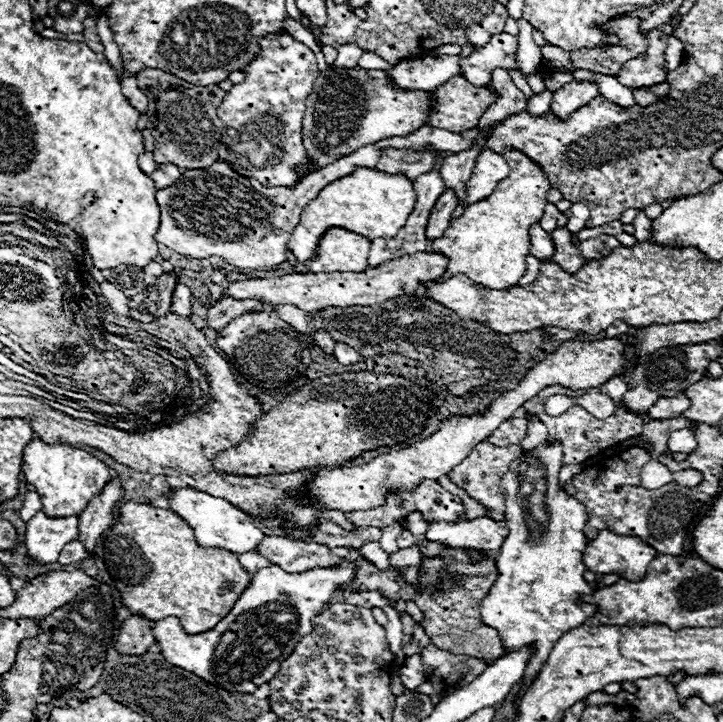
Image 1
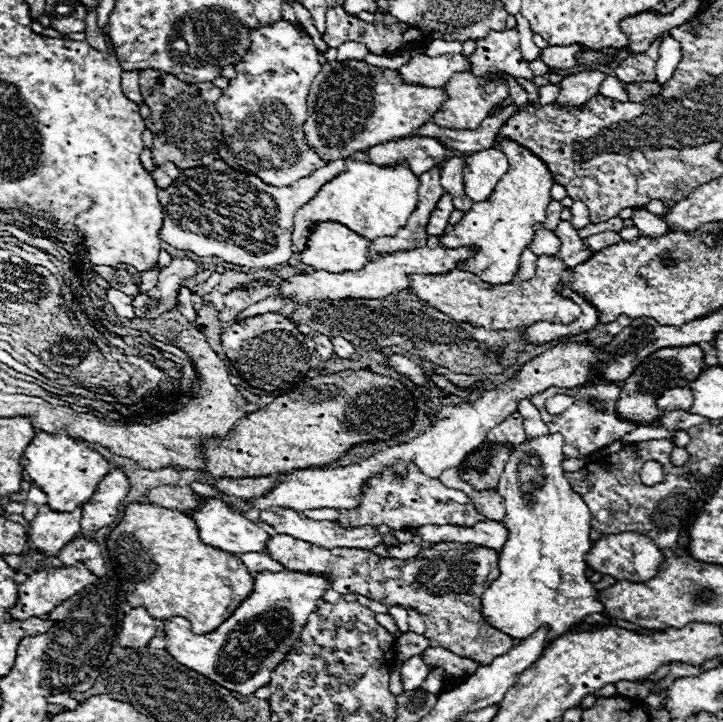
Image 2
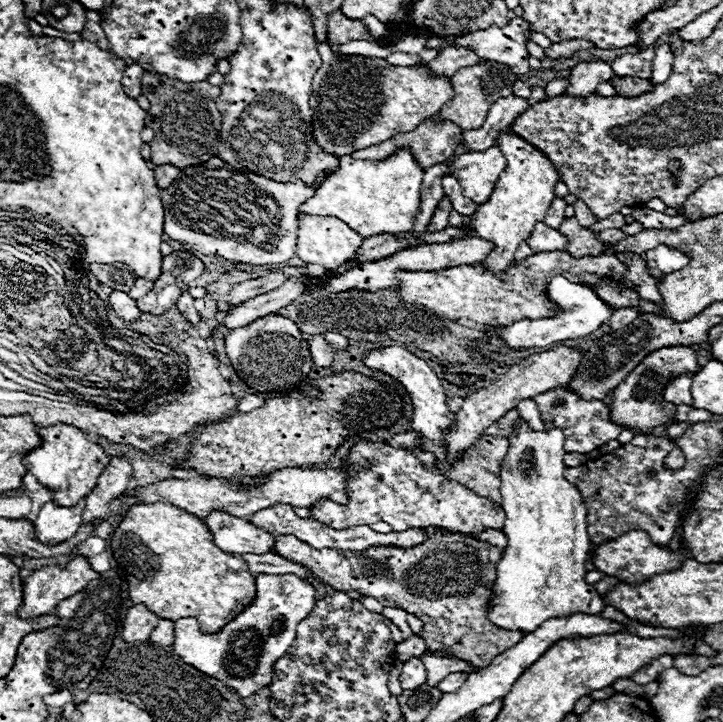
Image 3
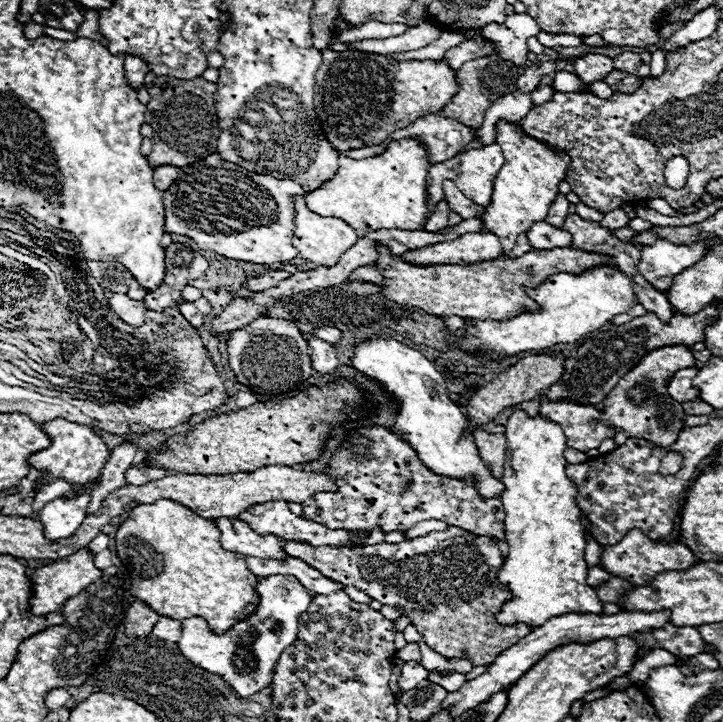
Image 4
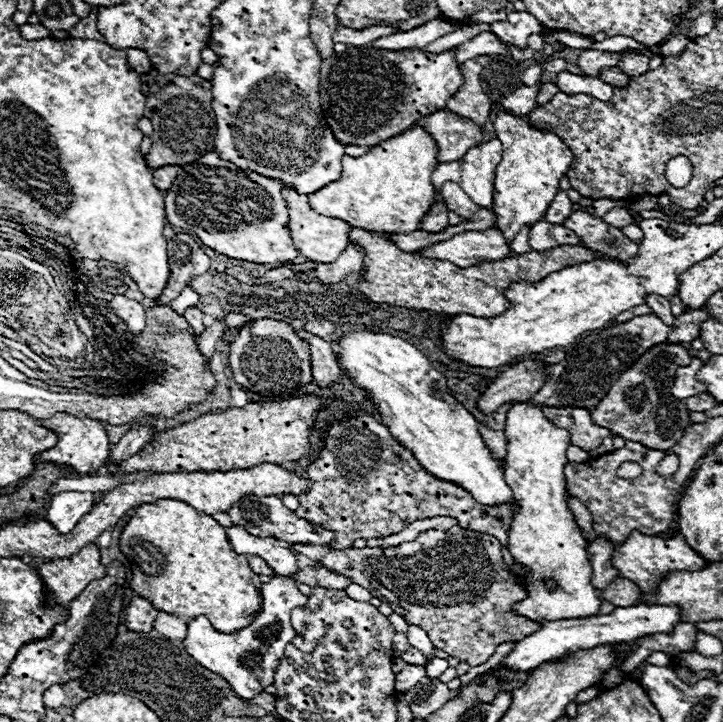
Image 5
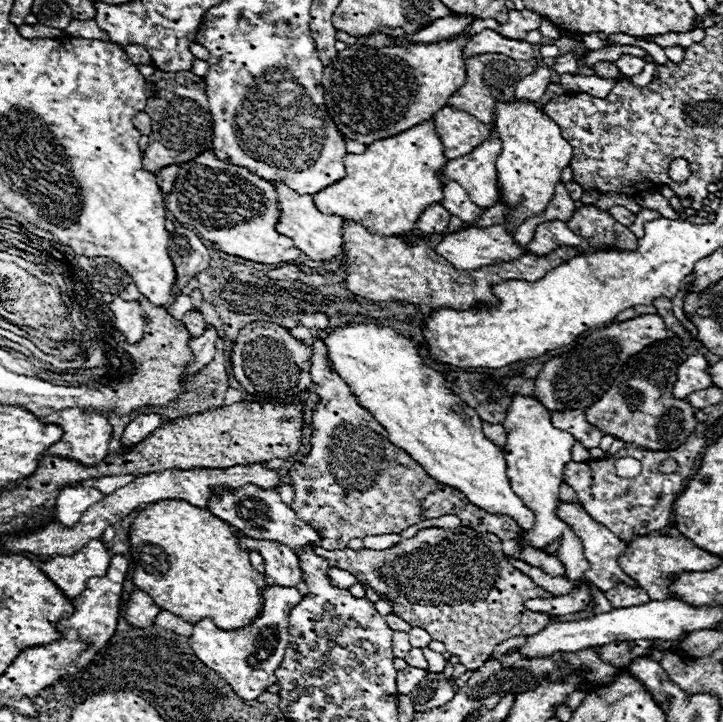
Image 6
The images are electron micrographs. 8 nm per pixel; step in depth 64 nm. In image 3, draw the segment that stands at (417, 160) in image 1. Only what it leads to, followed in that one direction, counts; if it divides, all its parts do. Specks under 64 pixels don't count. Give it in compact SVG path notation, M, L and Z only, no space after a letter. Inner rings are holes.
M428 118L428 120L424 120L424 124L418 124L412 132L398 132L396 136L376 144L376 146L368 146L364 150L356 150L350 156L352 158L368 158L368 160L384 160L390 154L394 154L398 148L408 146L414 152L414 156L420 162L420 166L422 168L430 168L430 166L442 164L442 162L446 162L446 160L450 160L454 156L454 150L460 146L460 136L462 136L462 128L460 126L456 126L456 124L448 122L448 120L442 122L442 120Z

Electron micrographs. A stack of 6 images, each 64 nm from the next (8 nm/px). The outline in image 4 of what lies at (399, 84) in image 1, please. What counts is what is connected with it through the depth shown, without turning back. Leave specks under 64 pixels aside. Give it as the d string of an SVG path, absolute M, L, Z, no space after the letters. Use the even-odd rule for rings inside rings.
M478 34L476 38L466 40L466 42L462 42L462 44L454 46L454 48L450 48L450 50L446 52L446 56L444 56L444 58L448 60L450 68L458 70L464 62L474 60L474 58L480 58L480 56L490 56L494 50L496 50L496 48L494 48L494 44L492 44L490 40L486 40L484 36L480 36L480 34Z

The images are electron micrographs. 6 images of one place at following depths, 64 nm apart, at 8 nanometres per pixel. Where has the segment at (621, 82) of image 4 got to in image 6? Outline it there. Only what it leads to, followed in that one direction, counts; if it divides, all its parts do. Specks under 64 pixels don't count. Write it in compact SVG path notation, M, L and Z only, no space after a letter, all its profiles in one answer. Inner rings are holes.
M614 62L612 64L596 64L594 66L594 72L600 78L622 78L622 74L618 72L618 68L616 68Z

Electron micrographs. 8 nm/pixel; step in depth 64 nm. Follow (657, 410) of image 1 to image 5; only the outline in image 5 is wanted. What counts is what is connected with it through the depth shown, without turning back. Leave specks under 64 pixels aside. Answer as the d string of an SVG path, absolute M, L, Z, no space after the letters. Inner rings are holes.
M692 358L688 366L680 366L676 370L676 380L674 380L674 386L670 388L670 394L678 400L684 400L700 392L706 392L706 386L700 380L696 380L696 374L700 372L702 366L704 362L700 358Z

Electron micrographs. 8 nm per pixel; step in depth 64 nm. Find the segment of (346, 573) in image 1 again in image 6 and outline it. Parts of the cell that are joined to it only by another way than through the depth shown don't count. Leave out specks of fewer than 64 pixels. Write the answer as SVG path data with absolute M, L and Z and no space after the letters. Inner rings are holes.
M268 586L262 594L264 606L258 618L238 630L222 630L212 620L204 618L194 624L194 634L190 636L190 646L194 654L230 682L234 692L244 700L256 700L266 692L268 686L276 684L274 670L284 658L286 646L290 642L288 634L288 616L290 610L302 602L302 596L296 588L286 586Z

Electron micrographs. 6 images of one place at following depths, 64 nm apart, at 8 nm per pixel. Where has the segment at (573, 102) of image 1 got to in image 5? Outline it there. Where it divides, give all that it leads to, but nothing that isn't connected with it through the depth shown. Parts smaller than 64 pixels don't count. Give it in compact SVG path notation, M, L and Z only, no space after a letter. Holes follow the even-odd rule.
M584 50L578 58L578 66L586 72L586 76L598 76L604 66L616 66L624 52L636 50L622 50L622 52L600 52L600 50Z

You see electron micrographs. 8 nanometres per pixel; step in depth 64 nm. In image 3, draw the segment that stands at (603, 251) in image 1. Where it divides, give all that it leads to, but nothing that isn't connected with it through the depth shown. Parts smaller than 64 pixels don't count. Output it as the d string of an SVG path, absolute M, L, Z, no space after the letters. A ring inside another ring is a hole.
M608 229L605 231L600 232L598 239L600 242L608 242L608 244L615 244L620 242L622 238L624 238L626 234L622 232L620 229Z

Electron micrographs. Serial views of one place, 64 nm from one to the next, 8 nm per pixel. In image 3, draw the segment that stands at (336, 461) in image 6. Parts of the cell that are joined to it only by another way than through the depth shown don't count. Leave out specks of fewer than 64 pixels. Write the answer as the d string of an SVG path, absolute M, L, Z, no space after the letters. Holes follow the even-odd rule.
M320 334L312 336L308 340L308 346L310 346L310 356L314 360L314 366L318 366L318 368L330 368L332 366L336 350ZM360 438L346 454L346 464L340 468L348 474L348 480L344 482L348 502L336 504L332 500L320 500L310 510L314 520L320 520L330 528L386 522L394 532L436 524L456 532L480 534L486 528L502 530L504 526L506 514L500 504L494 504L490 498L484 498L442 474L426 470L408 448L394 448L382 440L368 442Z

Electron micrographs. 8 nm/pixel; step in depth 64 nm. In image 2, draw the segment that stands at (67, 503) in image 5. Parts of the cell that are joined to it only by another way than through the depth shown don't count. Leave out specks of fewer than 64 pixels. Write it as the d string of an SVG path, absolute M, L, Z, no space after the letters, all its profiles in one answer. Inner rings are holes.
M46 504L40 506L28 528L32 546L46 556L58 556L60 548L80 532L80 516L82 508L72 512L54 512Z

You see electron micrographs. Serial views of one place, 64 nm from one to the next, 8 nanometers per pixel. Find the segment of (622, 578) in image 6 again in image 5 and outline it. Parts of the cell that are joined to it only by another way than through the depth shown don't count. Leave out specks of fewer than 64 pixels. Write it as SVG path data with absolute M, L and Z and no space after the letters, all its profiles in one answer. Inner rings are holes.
M596 536L594 542L586 542L586 554L592 564L592 586L604 590L612 580L616 580L620 574L612 566L612 554L616 550L616 544L608 540L606 536Z

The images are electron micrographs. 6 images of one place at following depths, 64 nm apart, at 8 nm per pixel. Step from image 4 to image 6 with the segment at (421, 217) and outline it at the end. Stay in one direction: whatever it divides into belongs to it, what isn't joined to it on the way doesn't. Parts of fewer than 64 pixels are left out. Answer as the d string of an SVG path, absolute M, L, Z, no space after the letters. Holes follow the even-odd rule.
M428 120L398 136L368 144L362 154L346 154L346 176L314 194L314 202L320 212L354 220L372 234L404 234L414 230L422 210L442 202L444 180L438 172L446 162L440 134L434 128L434 120Z

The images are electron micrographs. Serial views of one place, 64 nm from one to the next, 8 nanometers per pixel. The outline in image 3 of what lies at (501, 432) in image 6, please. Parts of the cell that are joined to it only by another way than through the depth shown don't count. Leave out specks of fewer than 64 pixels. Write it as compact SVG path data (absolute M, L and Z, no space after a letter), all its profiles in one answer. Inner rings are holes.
M480 436L476 446L472 446L466 458L452 470L442 472L446 478L458 480L460 484L472 488L474 492L500 502L500 464L506 456L508 440L504 436Z

